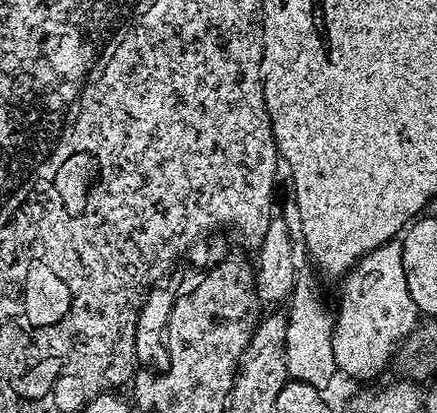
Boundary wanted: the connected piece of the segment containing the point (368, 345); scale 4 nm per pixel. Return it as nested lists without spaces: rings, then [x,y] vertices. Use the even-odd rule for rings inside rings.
[[[386,242],[365,254],[342,280],[340,306],[334,318],[333,350],[337,369],[354,378],[376,375],[392,350],[414,330],[420,313],[406,282],[402,242]]]

